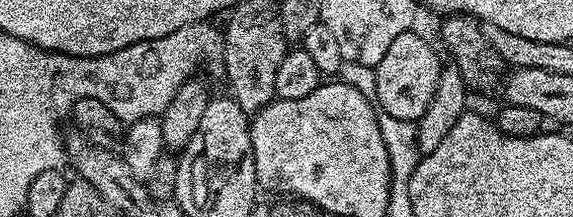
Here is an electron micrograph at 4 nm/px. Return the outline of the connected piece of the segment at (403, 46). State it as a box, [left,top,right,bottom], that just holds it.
[373,30,444,122]

